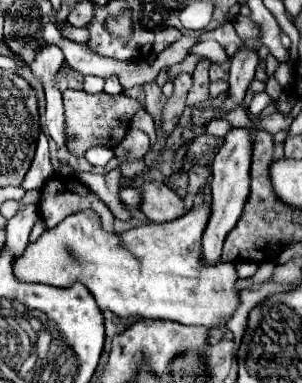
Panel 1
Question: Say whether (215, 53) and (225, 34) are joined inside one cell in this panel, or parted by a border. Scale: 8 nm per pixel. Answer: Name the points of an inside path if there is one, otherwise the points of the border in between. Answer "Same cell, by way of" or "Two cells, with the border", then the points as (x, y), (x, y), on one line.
Two cells, with the border (199, 41), (217, 41), (226, 50), (226, 53), (229, 56)

